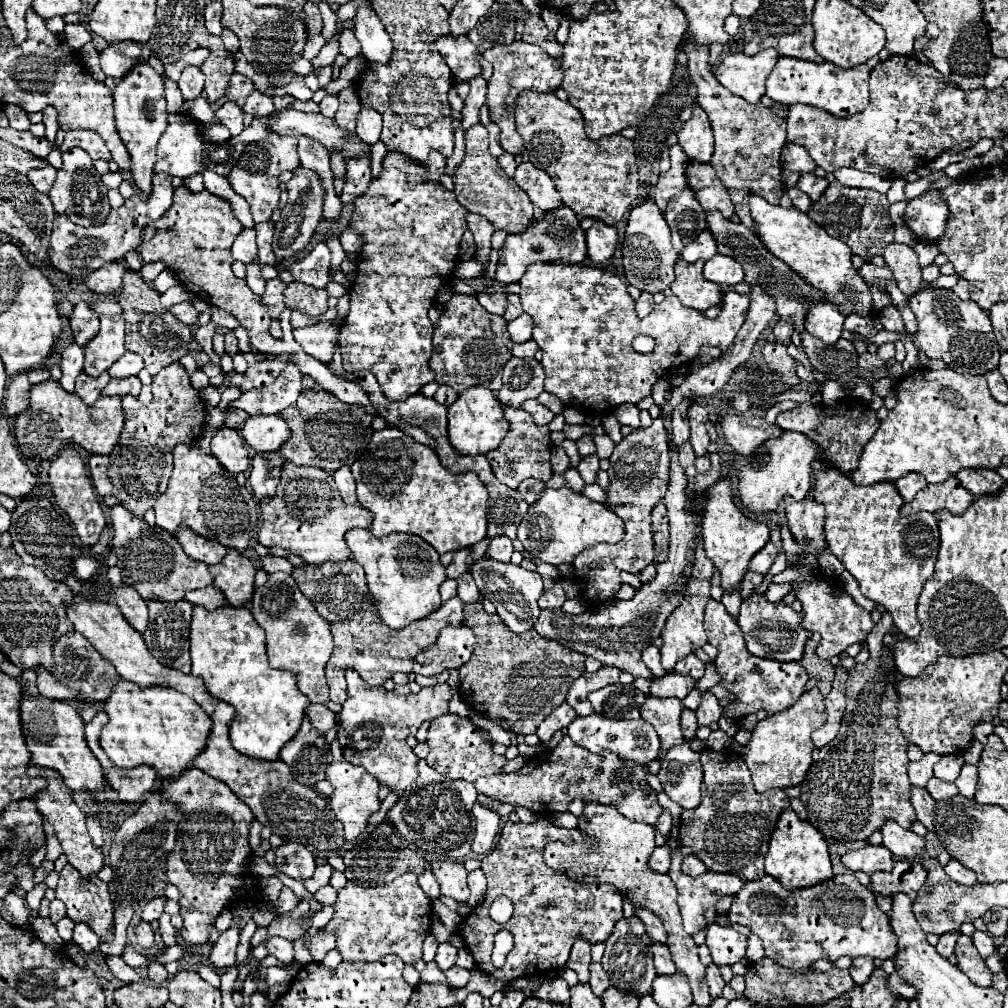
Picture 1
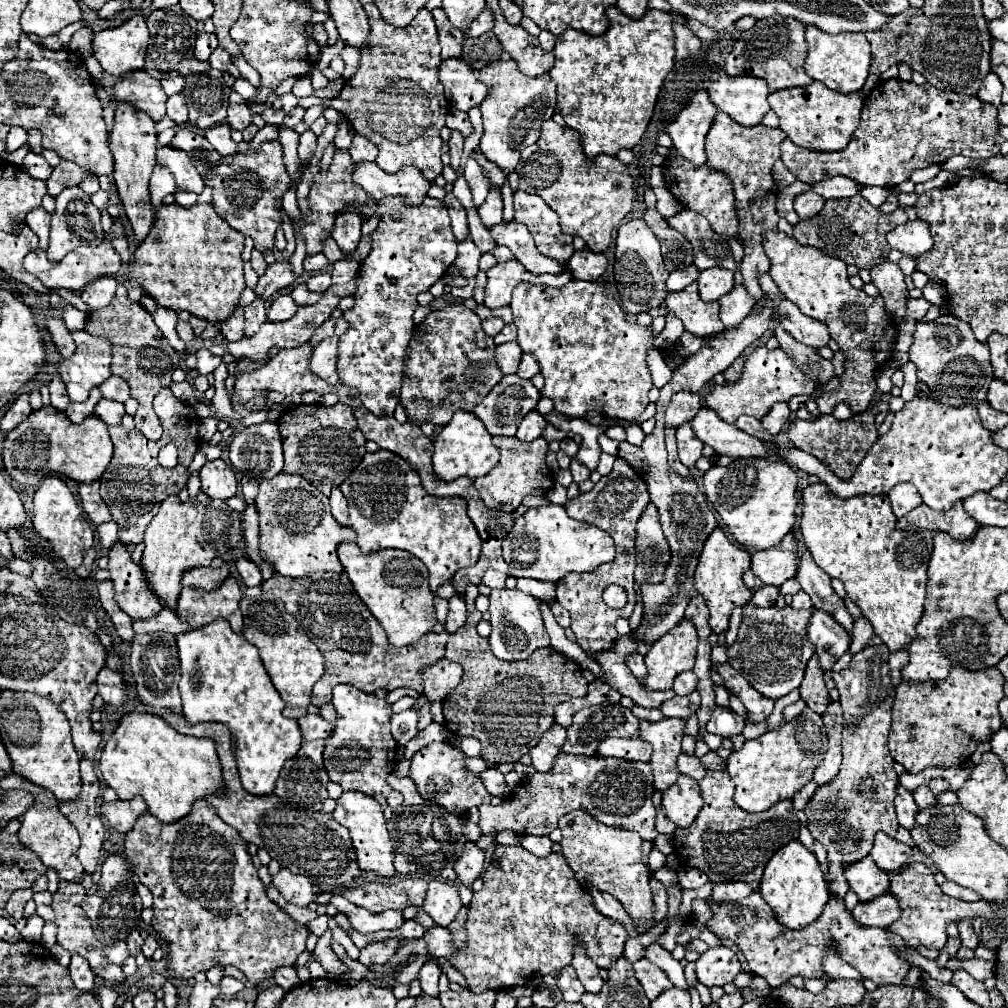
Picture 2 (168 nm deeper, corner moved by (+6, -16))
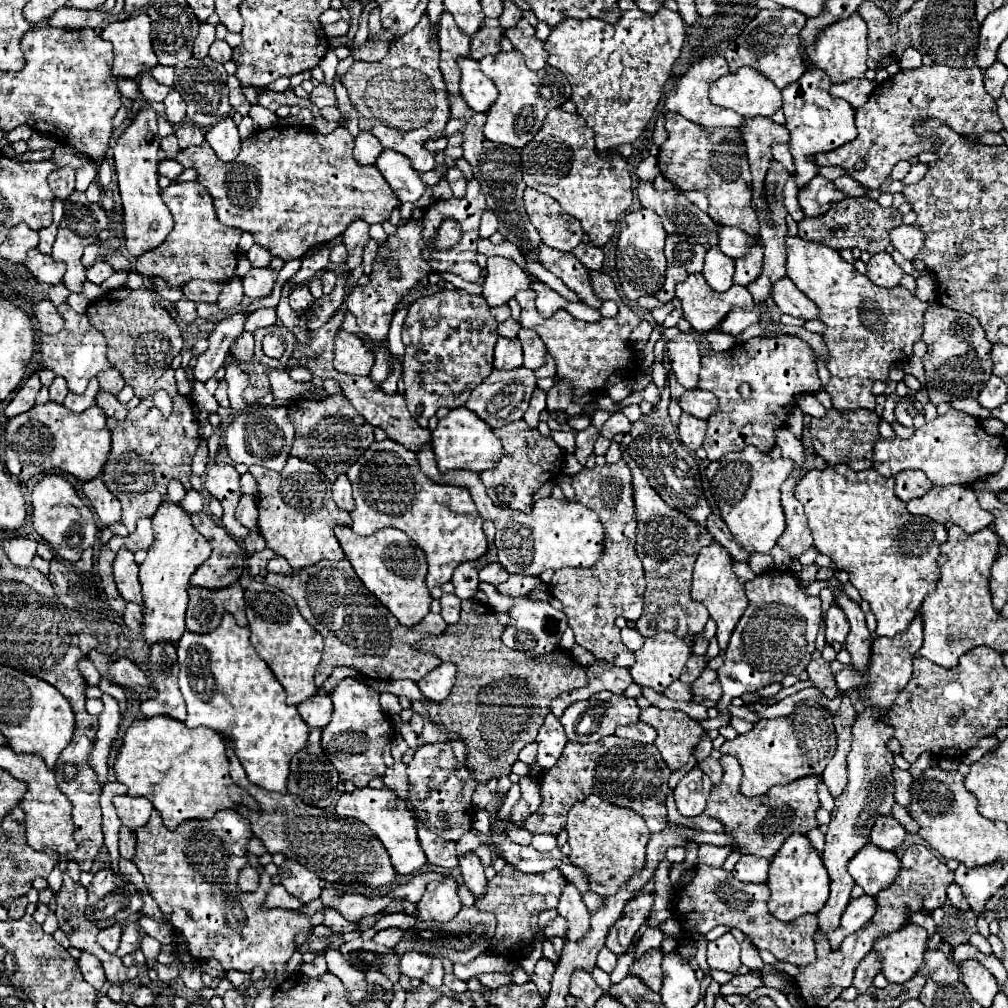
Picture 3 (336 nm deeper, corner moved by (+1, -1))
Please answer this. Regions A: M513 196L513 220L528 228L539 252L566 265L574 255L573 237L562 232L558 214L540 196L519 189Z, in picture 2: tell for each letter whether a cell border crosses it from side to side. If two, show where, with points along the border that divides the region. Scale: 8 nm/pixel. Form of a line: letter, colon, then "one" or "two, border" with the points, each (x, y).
A: one

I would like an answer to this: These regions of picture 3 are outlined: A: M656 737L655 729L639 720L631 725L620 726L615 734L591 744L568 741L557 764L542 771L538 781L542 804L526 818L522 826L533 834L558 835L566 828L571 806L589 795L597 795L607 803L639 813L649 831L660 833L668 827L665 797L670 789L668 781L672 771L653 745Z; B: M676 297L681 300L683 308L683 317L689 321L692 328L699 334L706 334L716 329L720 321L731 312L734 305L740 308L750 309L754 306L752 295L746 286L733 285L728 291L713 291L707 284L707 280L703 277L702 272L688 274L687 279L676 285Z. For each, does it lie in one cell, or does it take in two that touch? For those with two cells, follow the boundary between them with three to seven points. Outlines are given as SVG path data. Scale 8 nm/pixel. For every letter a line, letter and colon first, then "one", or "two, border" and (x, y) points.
A: two, border (615, 734), (637, 742), (652, 744)
B: one

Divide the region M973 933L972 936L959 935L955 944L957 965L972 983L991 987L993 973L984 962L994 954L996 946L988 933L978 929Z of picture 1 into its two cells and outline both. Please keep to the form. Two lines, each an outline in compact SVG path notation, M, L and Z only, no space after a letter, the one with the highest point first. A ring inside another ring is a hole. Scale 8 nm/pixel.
M975 930L973 932L971 938L974 942L974 946L976 946L977 951L980 953L981 959L984 959L984 961L987 958L990 958L992 954L994 954L994 951L996 950L996 946L994 946L994 942L992 942L991 936L989 936L986 932L981 932L980 930Z
M959 935L955 944L955 954L958 968L972 983L981 987L991 987L993 973L984 963L984 959L981 959L971 936Z

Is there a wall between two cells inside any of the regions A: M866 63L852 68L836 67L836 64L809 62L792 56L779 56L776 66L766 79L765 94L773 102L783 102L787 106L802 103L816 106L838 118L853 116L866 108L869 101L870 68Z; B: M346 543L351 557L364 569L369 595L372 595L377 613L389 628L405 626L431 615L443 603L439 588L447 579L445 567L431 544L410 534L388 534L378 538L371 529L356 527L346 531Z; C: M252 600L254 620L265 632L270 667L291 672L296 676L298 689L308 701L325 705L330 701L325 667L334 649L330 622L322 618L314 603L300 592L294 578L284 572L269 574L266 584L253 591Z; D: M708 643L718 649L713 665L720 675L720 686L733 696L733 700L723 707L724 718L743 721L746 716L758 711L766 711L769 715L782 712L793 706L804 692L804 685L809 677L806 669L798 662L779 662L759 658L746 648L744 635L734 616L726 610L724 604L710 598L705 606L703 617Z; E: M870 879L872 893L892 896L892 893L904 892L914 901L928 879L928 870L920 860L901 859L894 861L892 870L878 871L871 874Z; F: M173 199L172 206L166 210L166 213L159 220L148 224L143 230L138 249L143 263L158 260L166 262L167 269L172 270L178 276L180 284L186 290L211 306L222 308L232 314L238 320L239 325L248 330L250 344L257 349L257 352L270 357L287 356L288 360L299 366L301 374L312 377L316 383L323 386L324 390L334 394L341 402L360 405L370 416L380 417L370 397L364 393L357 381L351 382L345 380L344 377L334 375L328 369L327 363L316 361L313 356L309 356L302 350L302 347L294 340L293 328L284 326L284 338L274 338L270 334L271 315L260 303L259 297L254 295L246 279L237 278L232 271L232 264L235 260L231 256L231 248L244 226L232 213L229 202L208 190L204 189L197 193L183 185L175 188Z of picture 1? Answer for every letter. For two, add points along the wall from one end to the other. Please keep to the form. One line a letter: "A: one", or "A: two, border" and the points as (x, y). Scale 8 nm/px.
A: one
B: one
C: one
D: one
E: one
F: one

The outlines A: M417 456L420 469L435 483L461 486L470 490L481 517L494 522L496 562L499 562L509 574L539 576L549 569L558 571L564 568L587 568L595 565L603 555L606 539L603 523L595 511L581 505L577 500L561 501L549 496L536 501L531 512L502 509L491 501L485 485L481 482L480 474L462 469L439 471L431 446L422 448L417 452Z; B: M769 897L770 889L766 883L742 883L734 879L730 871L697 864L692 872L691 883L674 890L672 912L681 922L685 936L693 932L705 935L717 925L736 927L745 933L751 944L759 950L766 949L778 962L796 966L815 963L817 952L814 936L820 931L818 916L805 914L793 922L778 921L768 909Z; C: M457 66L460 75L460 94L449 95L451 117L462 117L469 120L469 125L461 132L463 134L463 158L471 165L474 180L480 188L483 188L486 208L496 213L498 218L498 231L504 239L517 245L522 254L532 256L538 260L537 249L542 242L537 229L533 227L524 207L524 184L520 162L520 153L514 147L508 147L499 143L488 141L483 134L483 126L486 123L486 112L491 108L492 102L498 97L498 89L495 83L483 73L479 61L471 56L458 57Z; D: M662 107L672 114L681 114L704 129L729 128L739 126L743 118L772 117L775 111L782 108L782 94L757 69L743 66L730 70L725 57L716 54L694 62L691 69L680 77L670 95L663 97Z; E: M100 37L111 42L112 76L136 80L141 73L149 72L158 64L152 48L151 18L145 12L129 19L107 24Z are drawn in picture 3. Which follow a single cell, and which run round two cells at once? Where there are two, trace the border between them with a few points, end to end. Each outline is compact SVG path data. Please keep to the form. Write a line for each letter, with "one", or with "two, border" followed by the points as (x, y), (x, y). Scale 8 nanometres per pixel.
A: one
B: one
C: two, border (460, 94), (474, 110), (484, 113)
D: two, border (730, 71), (710, 85), (708, 96), (713, 103), (744, 117)
E: one

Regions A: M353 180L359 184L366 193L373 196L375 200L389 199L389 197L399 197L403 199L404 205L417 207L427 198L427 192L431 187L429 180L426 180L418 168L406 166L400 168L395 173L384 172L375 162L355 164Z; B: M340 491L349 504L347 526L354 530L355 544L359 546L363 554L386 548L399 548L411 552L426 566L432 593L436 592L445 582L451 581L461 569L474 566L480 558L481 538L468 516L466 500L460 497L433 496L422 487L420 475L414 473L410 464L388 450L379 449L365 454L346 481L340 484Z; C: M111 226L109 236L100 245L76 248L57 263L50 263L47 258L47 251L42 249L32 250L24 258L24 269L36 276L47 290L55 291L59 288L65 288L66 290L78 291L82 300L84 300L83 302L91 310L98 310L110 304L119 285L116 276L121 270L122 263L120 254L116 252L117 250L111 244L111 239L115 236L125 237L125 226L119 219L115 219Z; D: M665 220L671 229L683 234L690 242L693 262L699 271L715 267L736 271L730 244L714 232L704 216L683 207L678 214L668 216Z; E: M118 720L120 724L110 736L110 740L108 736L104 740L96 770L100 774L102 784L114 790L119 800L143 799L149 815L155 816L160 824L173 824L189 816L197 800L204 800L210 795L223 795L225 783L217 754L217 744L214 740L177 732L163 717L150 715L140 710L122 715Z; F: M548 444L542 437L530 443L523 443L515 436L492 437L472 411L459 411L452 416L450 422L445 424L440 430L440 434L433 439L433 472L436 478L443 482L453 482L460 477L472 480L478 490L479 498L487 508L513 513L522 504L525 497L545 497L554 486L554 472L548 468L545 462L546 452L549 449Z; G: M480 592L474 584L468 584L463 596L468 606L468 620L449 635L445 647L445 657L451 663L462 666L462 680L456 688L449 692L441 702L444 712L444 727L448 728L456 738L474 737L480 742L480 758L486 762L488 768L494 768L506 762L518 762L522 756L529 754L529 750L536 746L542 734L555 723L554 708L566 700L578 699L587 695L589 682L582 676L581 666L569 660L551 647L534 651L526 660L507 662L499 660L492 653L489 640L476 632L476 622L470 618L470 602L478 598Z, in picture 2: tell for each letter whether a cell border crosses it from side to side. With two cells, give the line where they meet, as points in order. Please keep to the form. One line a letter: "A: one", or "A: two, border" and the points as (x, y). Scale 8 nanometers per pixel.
A: one
B: one
C: two, border (115, 277), (101, 276), (87, 283), (78, 291)
D: one
E: one
F: two, border (493, 437), (492, 443), (499, 451), (499, 459), (484, 475), (472, 480)
G: one

